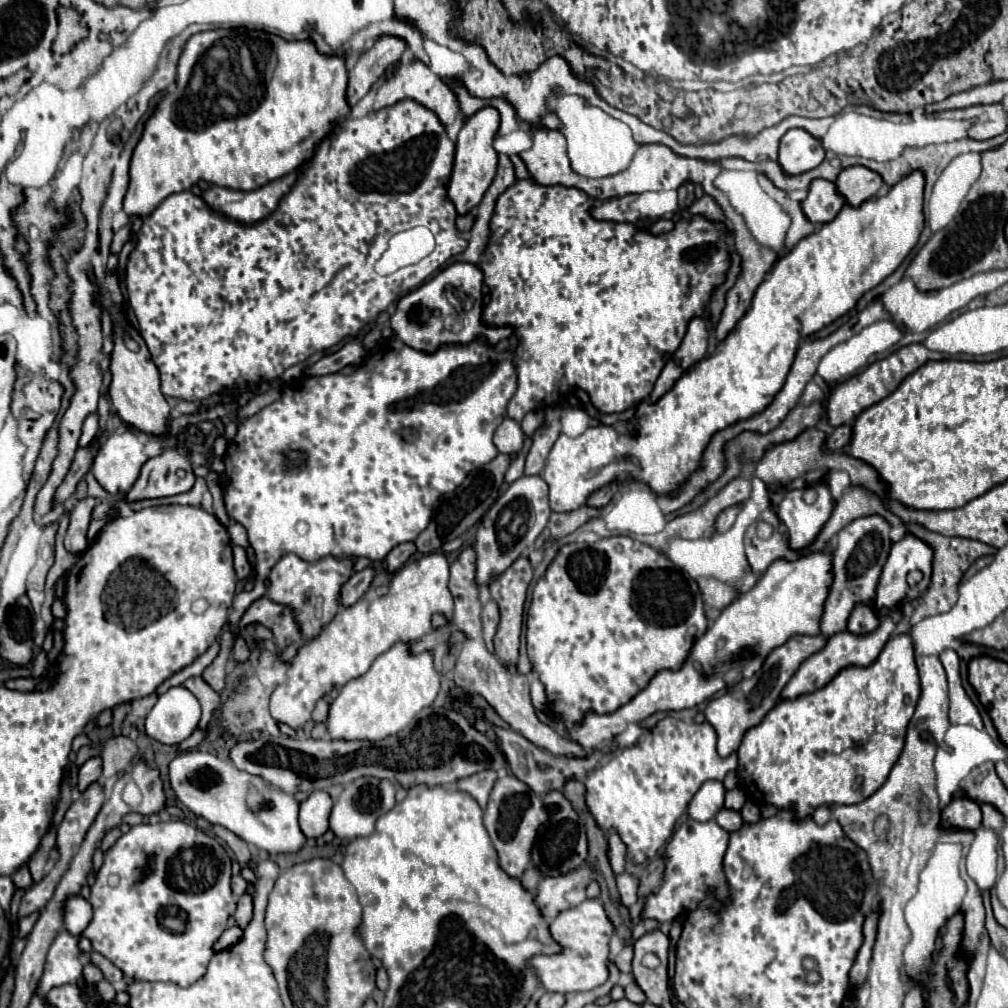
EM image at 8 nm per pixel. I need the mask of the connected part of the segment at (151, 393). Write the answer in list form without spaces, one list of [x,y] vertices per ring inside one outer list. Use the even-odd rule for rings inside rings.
[[[107,276],[105,284],[103,284],[103,290],[111,292],[111,298],[109,300],[103,300],[101,298],[101,304],[111,312],[111,318],[113,318],[113,324],[115,324],[115,346],[113,346],[113,354],[111,354],[113,382],[111,382],[111,388],[109,388],[111,404],[113,404],[113,408],[117,410],[117,414],[123,418],[123,422],[127,426],[137,428],[139,432],[149,434],[149,436],[165,436],[165,432],[169,432],[171,406],[165,400],[163,392],[161,392],[161,386],[159,386],[159,370],[153,364],[153,360],[149,356],[149,350],[147,350],[143,338],[139,336],[139,332],[135,328],[131,328],[125,322],[125,318],[123,318],[123,310],[121,310],[123,296],[121,296],[121,290],[119,290],[119,284],[117,284],[117,276]],[[125,326],[127,326],[129,334],[139,344],[139,350],[137,352],[131,352],[125,346],[125,340],[123,340],[123,328]]]

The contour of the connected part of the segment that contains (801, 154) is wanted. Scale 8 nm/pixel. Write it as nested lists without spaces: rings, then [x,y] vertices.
[[[801,128],[789,130],[781,138],[779,146],[779,164],[787,176],[799,176],[803,172],[813,170],[825,160],[825,152],[821,142],[815,140],[809,132]]]

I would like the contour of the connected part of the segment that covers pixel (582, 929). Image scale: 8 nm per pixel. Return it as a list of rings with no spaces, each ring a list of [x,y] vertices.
[[[585,900],[575,908],[563,910],[549,924],[551,938],[561,946],[561,952],[551,956],[533,956],[529,966],[535,970],[541,986],[547,992],[583,992],[601,986],[607,980],[607,962],[609,962],[609,936],[613,926],[599,900]]]

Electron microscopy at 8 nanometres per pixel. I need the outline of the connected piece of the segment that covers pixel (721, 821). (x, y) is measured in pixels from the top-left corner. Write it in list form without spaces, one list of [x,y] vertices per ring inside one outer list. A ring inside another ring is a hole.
[[[721,808],[721,810],[717,812],[715,820],[717,820],[717,824],[719,824],[721,828],[725,828],[727,832],[741,830],[741,828],[743,828],[743,824],[745,824],[739,812],[735,812],[735,810],[727,810],[727,808]]]

